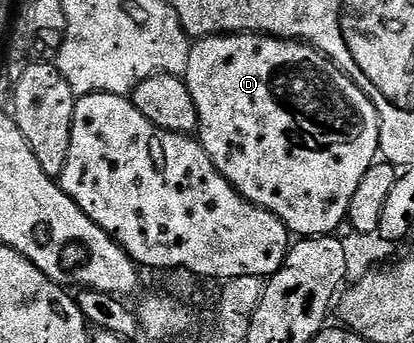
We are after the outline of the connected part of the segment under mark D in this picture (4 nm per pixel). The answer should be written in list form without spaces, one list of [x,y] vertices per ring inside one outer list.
[[[227,32],[221,36],[204,36],[195,39],[190,45],[188,66],[184,77],[188,86],[188,94],[192,94],[192,102],[196,102],[198,115],[197,139],[204,146],[208,158],[220,170],[220,174],[248,202],[276,214],[280,222],[298,238],[312,236],[328,236],[337,233],[338,227],[344,224],[348,214],[348,206],[352,202],[352,194],[356,194],[356,186],[360,186],[360,178],[368,174],[368,170],[379,159],[380,118],[376,106],[323,52],[300,40],[283,40],[280,36],[264,36],[260,32]]]

